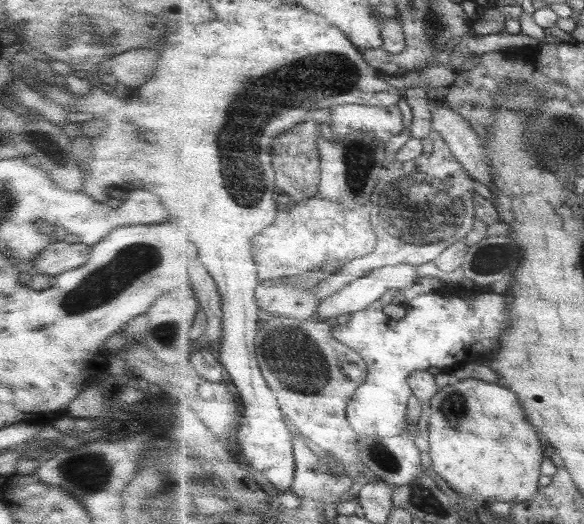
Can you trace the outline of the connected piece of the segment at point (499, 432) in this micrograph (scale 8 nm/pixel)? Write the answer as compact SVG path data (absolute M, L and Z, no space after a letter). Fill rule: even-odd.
M466 379L439 389L432 399L430 427L428 467L462 497L476 501L479 506L490 506L498 501L523 503L533 500L540 492L541 465L547 457L545 447L539 433L529 425L519 397L505 386L480 379Z

